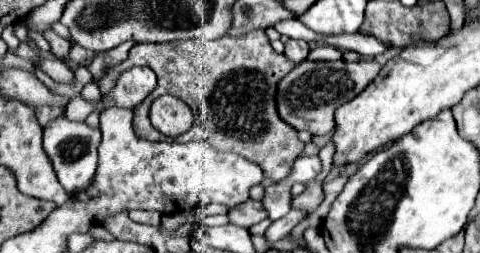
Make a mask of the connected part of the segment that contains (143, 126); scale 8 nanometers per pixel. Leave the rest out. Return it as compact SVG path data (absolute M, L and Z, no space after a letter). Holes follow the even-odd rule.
M251 30L239 38L223 36L219 40L197 38L169 44L135 44L125 62L109 68L97 80L101 94L109 92L109 88L117 82L117 76L133 66L149 66L159 80L157 88L149 94L149 100L133 110L133 128L139 138L163 142L207 140L221 152L237 152L239 156L257 160L257 164L265 170L265 176L271 180L285 180L291 174L291 166L303 152L305 144L297 138L297 130L289 128L289 124L279 118L275 94L281 78L287 76L297 64L285 60L285 56L271 48L265 30ZM163 94L181 98L195 112L197 124L177 138L157 132L149 122L151 102Z

